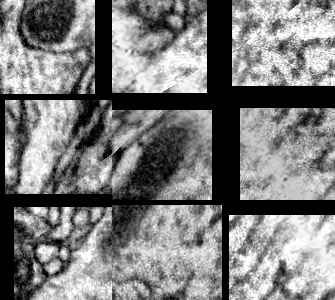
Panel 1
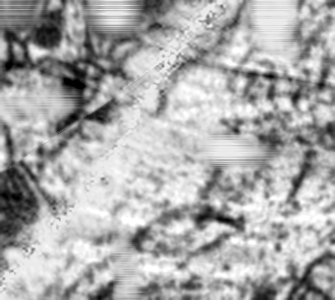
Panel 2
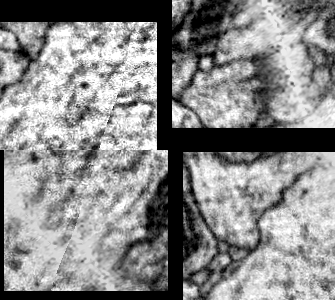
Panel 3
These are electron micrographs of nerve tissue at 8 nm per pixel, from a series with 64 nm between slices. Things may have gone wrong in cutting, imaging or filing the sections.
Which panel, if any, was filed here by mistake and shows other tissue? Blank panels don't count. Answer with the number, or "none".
none

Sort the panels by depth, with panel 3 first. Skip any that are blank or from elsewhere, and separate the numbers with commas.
3, 2, 1

